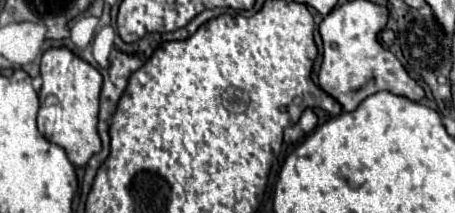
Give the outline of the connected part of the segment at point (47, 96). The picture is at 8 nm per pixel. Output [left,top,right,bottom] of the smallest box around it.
[38,47,102,167]

